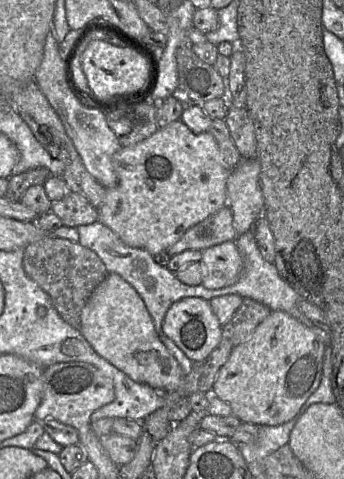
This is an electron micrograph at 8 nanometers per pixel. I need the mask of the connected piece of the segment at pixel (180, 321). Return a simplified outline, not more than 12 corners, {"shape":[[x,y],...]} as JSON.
{"shape":[[210,301],[173,303],[163,333],[193,362],[207,358],[223,326]]}

